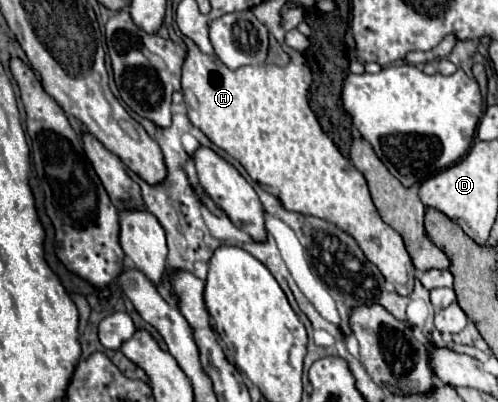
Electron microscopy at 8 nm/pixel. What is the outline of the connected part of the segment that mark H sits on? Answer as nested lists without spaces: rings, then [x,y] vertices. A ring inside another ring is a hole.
[[[183,40],[183,42],[187,44],[187,58],[183,62],[181,88],[187,104],[187,116],[193,122],[193,126],[203,130],[221,150],[225,150],[229,156],[241,162],[241,166],[247,170],[251,180],[263,184],[263,188],[273,196],[277,196],[287,210],[323,218],[327,222],[337,224],[347,234],[351,234],[365,252],[367,260],[373,262],[379,268],[379,272],[385,276],[389,289],[397,290],[401,296],[409,296],[413,292],[415,268],[405,250],[403,238],[381,220],[371,200],[365,176],[359,170],[351,168],[349,160],[323,132],[315,112],[311,110],[307,98],[311,72],[305,64],[305,58],[301,54],[295,54],[289,66],[285,68],[273,64],[259,64],[259,66],[243,66],[239,70],[229,70],[217,56],[207,56],[199,52],[199,48],[191,40]]]

